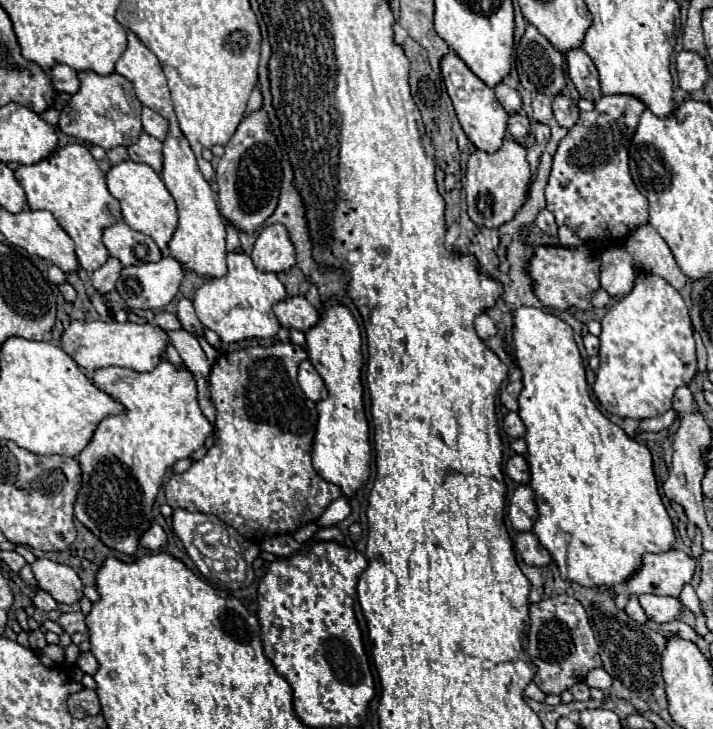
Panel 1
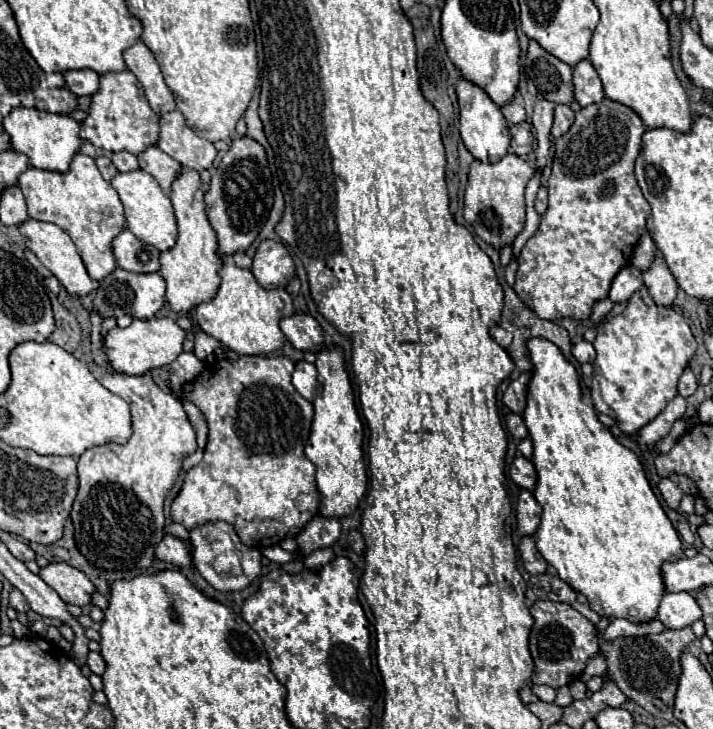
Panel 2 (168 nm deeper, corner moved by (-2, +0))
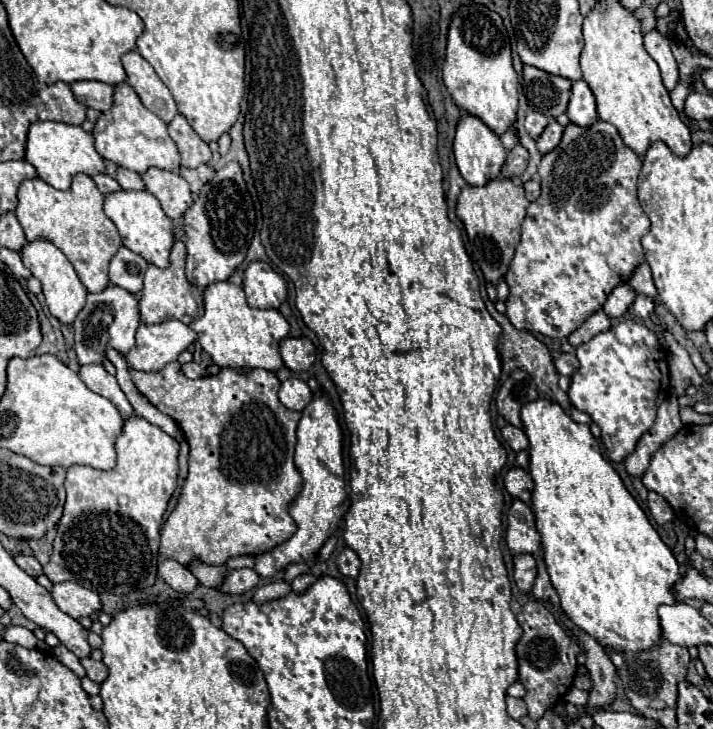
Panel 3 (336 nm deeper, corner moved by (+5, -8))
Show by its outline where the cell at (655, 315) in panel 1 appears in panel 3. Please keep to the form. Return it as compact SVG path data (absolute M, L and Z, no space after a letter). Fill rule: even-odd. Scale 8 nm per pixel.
M623 320L587 344L581 344L577 348L577 360L581 366L571 376L569 400L601 428L607 456L613 462L621 462L635 450L643 432L653 426L659 402L669 396L667 350L653 330L639 322ZM607 438L611 446L607 446Z

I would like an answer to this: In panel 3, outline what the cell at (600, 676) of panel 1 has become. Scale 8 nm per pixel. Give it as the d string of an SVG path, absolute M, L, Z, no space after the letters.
M575 686L565 694L565 700L571 702L571 704L575 704L575 706L585 706L587 698L589 698L589 692L587 690L579 690Z

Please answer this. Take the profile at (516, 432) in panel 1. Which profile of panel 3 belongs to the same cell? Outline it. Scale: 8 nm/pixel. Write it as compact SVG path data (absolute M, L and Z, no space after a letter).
M507 424L507 426L501 430L501 436L503 436L503 440L505 440L505 442L515 450L515 452L525 450L525 448L529 446L527 436L525 436L525 432L523 432L523 428L517 428L517 426Z

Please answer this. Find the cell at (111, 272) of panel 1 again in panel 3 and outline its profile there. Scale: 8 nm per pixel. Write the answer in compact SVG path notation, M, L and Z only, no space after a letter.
M101 364L81 366L79 376L81 376L81 380L83 380L93 392L97 392L97 394L105 396L107 400L111 400L125 418L129 418L129 416L133 414L133 408L131 408L127 396L123 394L123 390L121 390L119 384L117 384L117 378L111 376L111 374L107 374Z

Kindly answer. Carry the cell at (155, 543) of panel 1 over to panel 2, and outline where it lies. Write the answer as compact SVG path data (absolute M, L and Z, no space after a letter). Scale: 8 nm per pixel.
M164 536L164 540L158 544L156 548L156 558L158 560L164 560L164 562L170 562L174 566L180 566L180 568L192 568L192 556L188 554L188 548L174 536Z

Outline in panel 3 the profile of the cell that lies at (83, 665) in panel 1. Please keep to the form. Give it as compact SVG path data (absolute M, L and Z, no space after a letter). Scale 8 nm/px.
M83 658L81 664L83 664L83 668L87 670L87 676L89 676L93 682L101 684L101 682L107 678L107 666L105 666L103 662L93 660L93 658Z

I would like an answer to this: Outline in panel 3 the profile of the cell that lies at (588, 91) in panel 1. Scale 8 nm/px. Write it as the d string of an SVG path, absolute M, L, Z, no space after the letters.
M585 80L573 82L571 100L567 106L567 116L573 124L579 124L579 126L591 126L597 120L595 96Z

